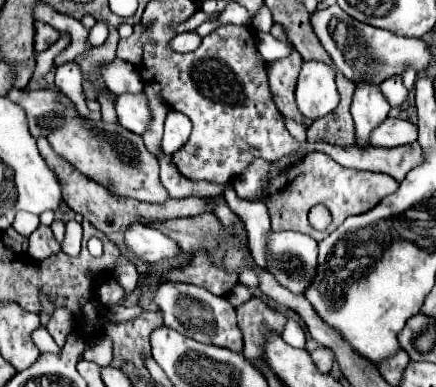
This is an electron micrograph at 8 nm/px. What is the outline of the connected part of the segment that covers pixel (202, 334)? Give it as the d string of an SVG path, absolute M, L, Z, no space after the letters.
M167 281L155 291L155 303L165 315L165 325L179 331L181 335L193 337L195 341L201 341L201 343L227 347L237 353L243 351L243 335L237 325L235 309L225 297L217 297L195 285Z

